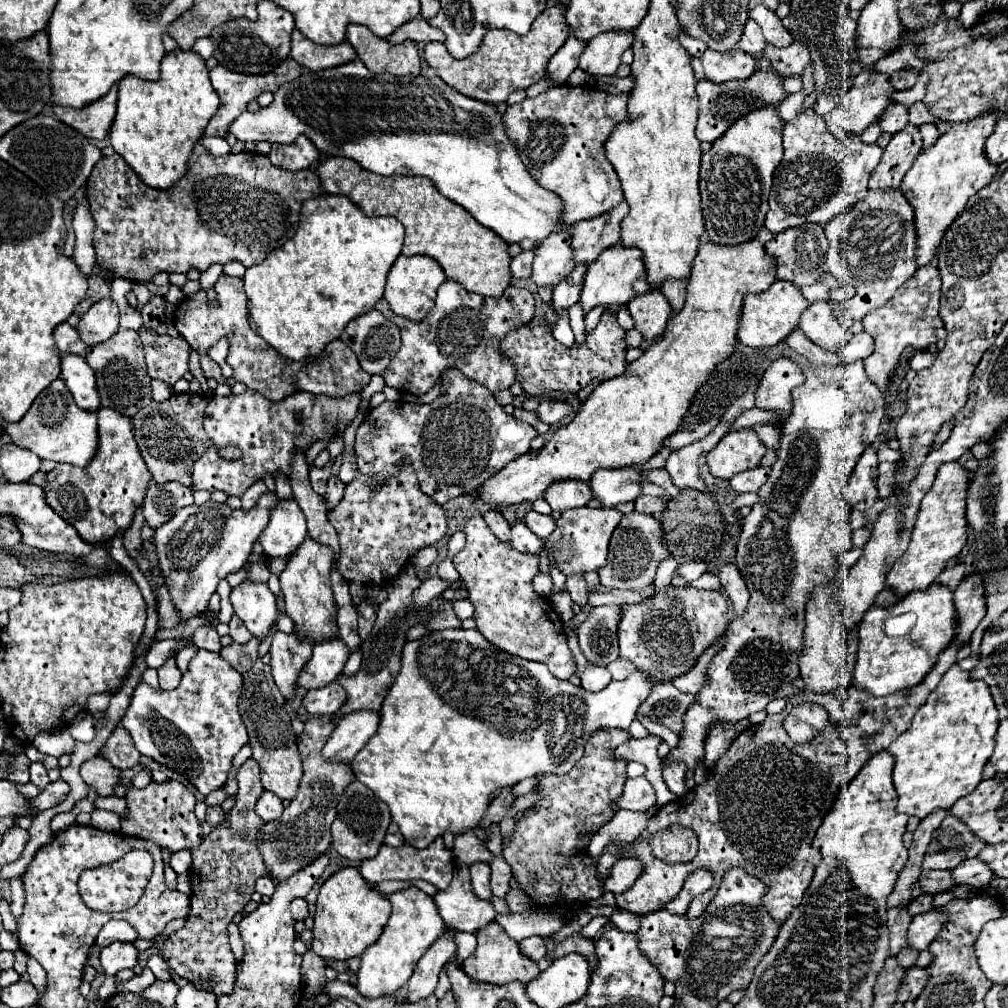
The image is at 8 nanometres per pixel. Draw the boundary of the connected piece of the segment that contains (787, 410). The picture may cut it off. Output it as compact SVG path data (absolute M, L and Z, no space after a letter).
M779 357L763 373L755 405L761 409L775 409L787 419L791 415L791 391L803 381L803 369L793 359Z

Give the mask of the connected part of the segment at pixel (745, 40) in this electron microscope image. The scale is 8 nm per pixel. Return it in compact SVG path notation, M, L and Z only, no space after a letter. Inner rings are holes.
M751 19L745 25L745 33L741 36L738 46L743 51L747 51L749 55L753 55L753 57L757 57L759 53L763 53L763 49L767 47L767 43L765 43L759 27Z

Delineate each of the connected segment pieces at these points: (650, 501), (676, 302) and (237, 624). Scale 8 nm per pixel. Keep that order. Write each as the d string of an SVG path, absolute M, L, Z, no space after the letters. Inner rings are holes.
M641 495L635 499L635 511L639 513L647 513L653 517L659 517L663 511L667 509L667 503L657 499L657 497L649 497L649 495Z
M667 279L667 283L663 283L663 287L659 287L659 291L667 297L667 301L671 303L671 315L677 315L685 303L685 285L687 279Z
M233 615L231 621L229 621L229 637L233 639L233 643L241 643L243 645L243 643L249 643L253 635L247 631L243 621L237 615Z

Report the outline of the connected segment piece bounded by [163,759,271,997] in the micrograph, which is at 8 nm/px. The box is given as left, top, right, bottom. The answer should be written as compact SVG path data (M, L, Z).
M247 759L239 773L237 773L237 781L239 781L239 793L235 797L235 805L229 811L227 819L229 819L229 827L215 827L205 839L203 843L191 851L193 855L193 865L191 865L191 909L187 915L187 923L183 929L179 929L177 933L173 933L165 943L163 943L163 959L171 965L171 969L187 979L189 983L193 983L195 987L199 987L201 991L211 991L217 997L219 995L229 995L235 987L235 975L237 975L237 963L235 957L231 953L229 947L229 937L227 937L227 925L231 923L231 919L235 917L235 913L241 913L245 909L245 905L251 901L251 895L255 893L255 881L259 877L271 877L267 875L267 867L263 867L263 859L259 859L259 849L255 847L255 831L259 831L259 827L263 827L263 821L259 819L259 815L255 815L255 803L259 801L259 795L263 795L263 785L259 779L259 765L255 763L255 759Z

